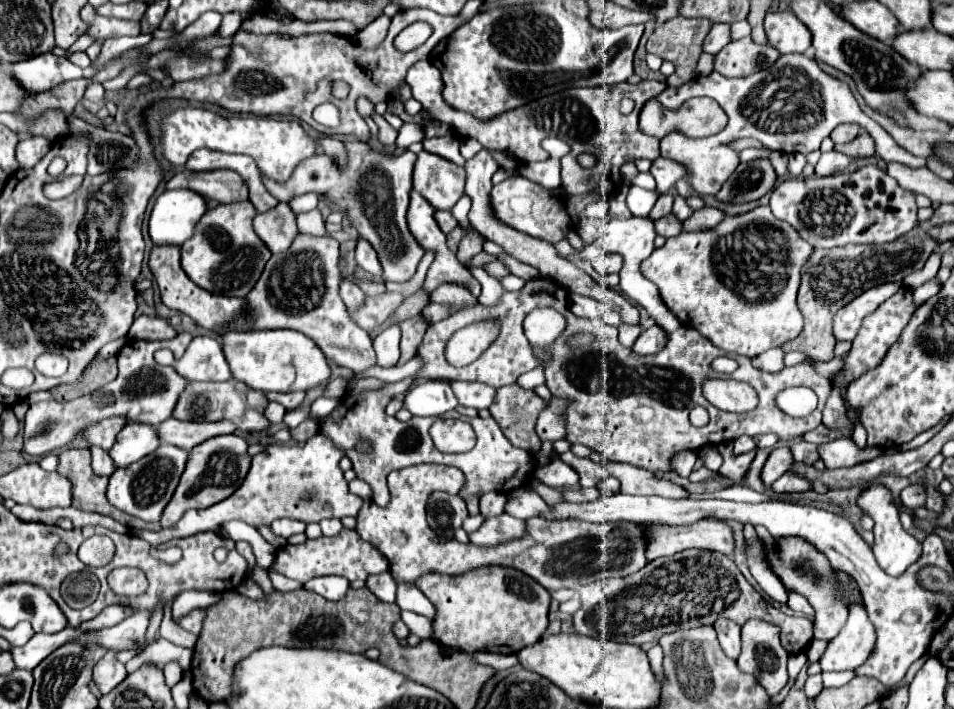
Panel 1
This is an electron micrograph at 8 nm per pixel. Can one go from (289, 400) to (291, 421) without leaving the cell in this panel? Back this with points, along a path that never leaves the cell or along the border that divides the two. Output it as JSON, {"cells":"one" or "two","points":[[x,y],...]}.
{"cells":"two","points":[[287,411],[299,409],[306,403]]}

